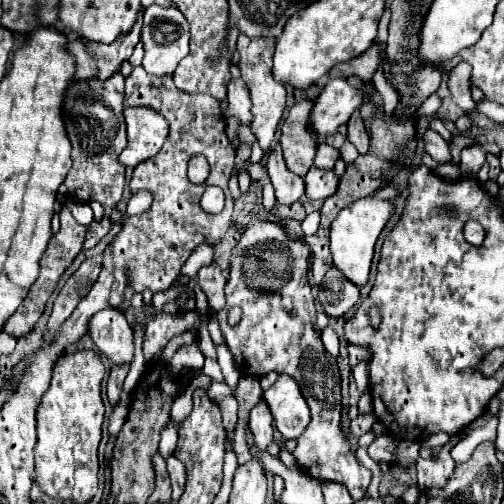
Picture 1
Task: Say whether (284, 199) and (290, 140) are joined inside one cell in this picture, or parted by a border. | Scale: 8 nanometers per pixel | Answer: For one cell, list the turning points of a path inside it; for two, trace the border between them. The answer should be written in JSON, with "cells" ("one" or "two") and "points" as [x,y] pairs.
{"cells":"two","points":[[280,143],[280,146],[282,147],[282,154],[284,155],[287,167],[293,173],[295,173],[295,175],[299,175],[299,177],[304,178]]}

